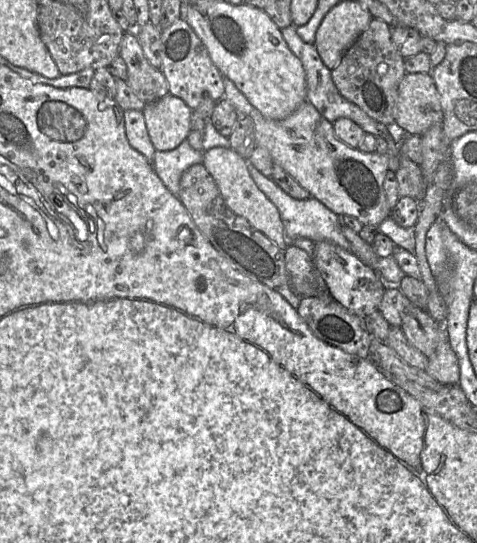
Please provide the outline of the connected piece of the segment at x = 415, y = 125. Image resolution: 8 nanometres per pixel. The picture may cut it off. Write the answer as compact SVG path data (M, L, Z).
M407 73L395 105L395 123L409 135L421 136L444 118L439 93L430 73Z

